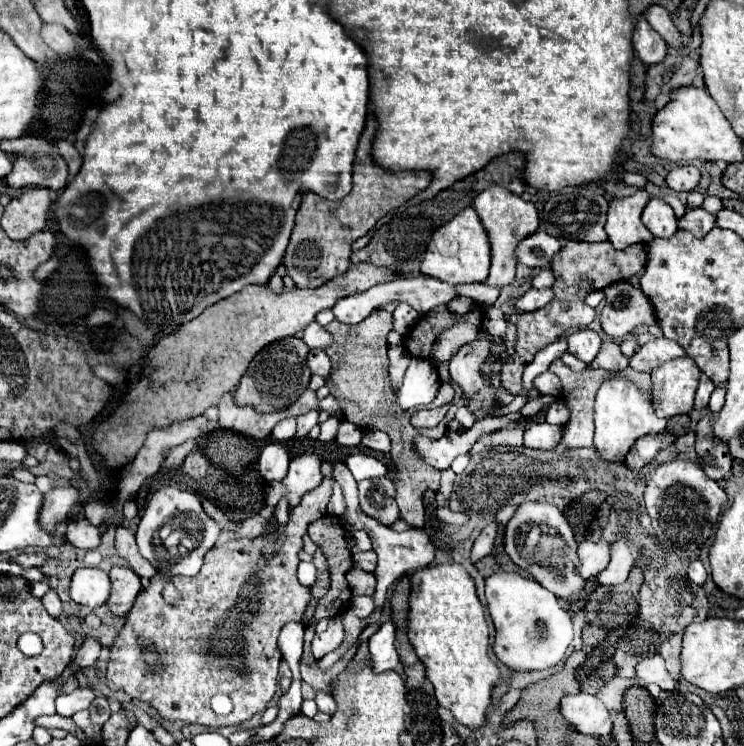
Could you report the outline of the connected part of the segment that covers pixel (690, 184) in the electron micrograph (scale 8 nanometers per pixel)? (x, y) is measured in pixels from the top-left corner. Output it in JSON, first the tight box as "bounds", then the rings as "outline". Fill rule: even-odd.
{"bounds":[665,166,701,192],"outline":[[[677,166],[669,172],[665,182],[675,192],[691,192],[697,188],[699,178],[701,178],[701,174],[695,166]]]}

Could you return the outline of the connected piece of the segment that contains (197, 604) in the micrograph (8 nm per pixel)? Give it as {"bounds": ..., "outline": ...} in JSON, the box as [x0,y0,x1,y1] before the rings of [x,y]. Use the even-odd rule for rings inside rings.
{"bounds":[107,478,333,728],"outline":[[[323,478],[323,482],[315,490],[307,492],[299,506],[293,508],[289,524],[281,534],[265,533],[255,540],[237,538],[225,544],[215,544],[205,554],[203,568],[199,570],[197,576],[191,576],[191,578],[177,576],[171,580],[177,592],[181,594],[181,600],[175,604],[167,604],[161,596],[161,590],[165,588],[167,580],[163,580],[161,576],[153,576],[151,584],[139,592],[123,630],[119,632],[119,636],[111,646],[113,650],[111,650],[109,668],[107,668],[109,688],[123,690],[131,698],[147,702],[165,720],[183,720],[189,724],[203,724],[209,728],[231,726],[251,718],[257,712],[265,712],[277,688],[277,670],[281,662],[277,636],[287,622],[295,622],[295,620],[299,622],[311,602],[311,590],[299,584],[295,576],[295,570],[299,564],[297,552],[303,548],[301,536],[307,532],[307,526],[311,522],[325,516],[325,508],[331,500],[331,492],[333,492],[333,482],[329,478]],[[276,543],[279,544],[279,552],[273,560],[267,562],[261,556],[261,546]],[[139,638],[151,640],[157,646],[157,654],[163,660],[163,670],[159,670],[157,674],[151,674],[145,670],[145,664],[141,662],[141,650],[137,648]],[[237,664],[249,666],[251,672],[247,676],[239,676],[235,672]]]}

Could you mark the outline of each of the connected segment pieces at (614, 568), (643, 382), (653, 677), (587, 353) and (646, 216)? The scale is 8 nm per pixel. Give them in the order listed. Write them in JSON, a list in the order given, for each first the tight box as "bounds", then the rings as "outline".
[{"bounds":[597,542,633,586],"outline":[[[613,542],[611,544],[611,560],[609,566],[597,576],[599,584],[613,586],[613,584],[623,584],[629,576],[629,570],[633,566],[633,554],[625,542]]]},{"bounds":[621,368,651,392],"outline":[[[625,368],[621,376],[633,380],[637,386],[641,386],[641,388],[647,390],[647,392],[651,392],[651,382],[649,382],[649,374],[647,374],[647,372],[637,372],[637,370],[633,370],[633,368]]]},{"bounds":[637,656,675,690],"outline":[[[647,656],[637,664],[637,678],[643,684],[657,684],[661,690],[673,690],[675,680],[669,676],[665,668],[665,660],[661,656]]]},{"bounds":[567,330,601,364],"outline":[[[593,330],[571,332],[567,336],[567,342],[569,342],[569,354],[573,354],[575,358],[579,358],[587,364],[591,364],[595,360],[595,356],[599,354],[599,348],[601,348],[601,338]]]},{"bounds":[643,198,677,238],"outline":[[[651,198],[643,210],[643,224],[655,238],[669,238],[677,232],[677,218],[673,208],[661,198]]]}]

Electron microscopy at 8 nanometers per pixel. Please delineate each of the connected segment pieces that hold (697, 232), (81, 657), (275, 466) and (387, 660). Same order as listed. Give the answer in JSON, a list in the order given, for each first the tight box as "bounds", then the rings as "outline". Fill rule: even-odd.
[{"bounds":[679,208,715,238],"outline":[[[703,208],[687,210],[687,214],[679,220],[679,228],[691,232],[697,238],[703,238],[705,234],[709,234],[713,226],[715,226],[715,216]]]},{"bounds":[75,638,101,668],"outline":[[[87,638],[87,640],[81,644],[81,648],[77,650],[75,664],[77,664],[79,668],[89,668],[89,666],[93,666],[95,660],[99,658],[99,652],[101,652],[99,642],[93,640],[93,638]]]},{"bounds":[259,444,289,480],"outline":[[[265,444],[259,456],[259,472],[265,480],[283,480],[289,466],[289,450],[285,444]]]},{"bounds":[369,622,399,674],"outline":[[[385,622],[379,628],[379,632],[375,632],[369,638],[369,658],[371,658],[375,674],[399,668],[399,654],[395,650],[393,642],[395,642],[393,622]]]}]

